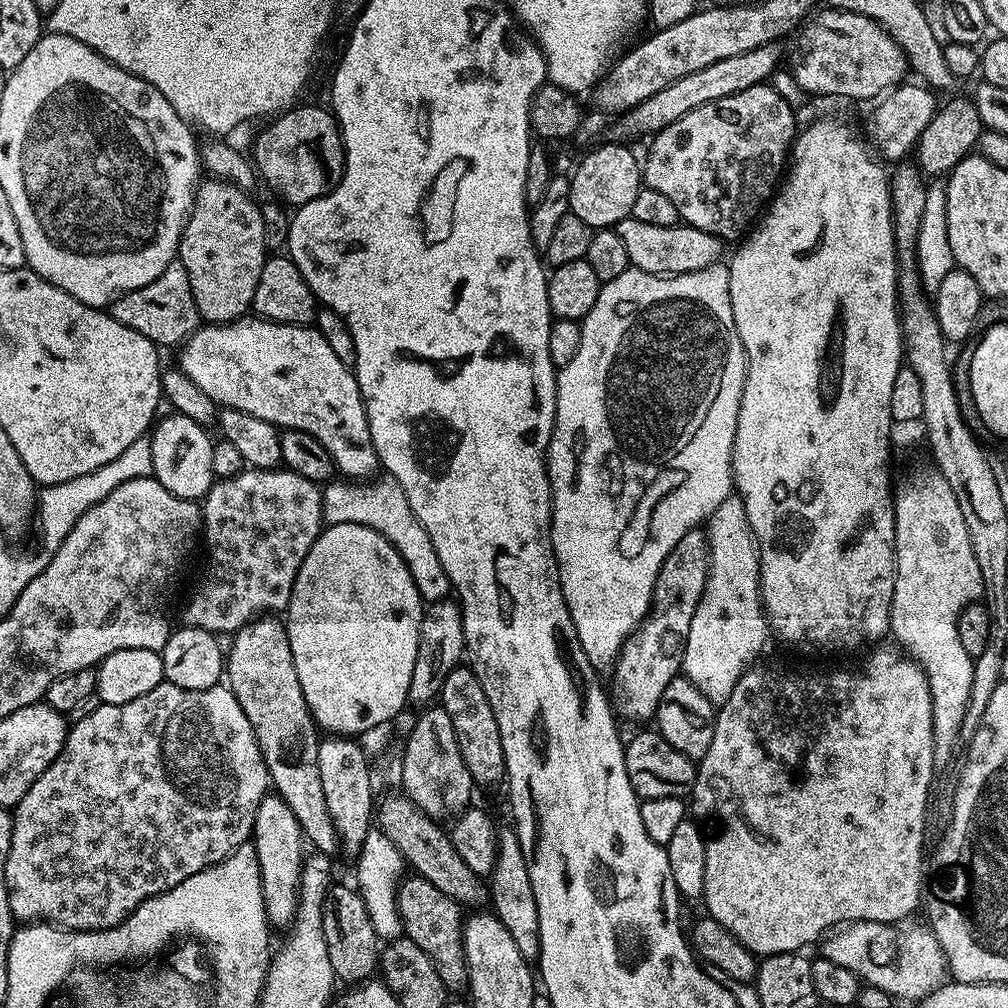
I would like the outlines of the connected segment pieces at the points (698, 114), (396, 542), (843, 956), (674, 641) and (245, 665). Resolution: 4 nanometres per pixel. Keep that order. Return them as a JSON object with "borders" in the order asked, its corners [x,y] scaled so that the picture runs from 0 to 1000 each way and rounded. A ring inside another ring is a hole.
{"borders":[[[[761,82],[749,83],[744,85],[744,89],[700,101],[646,136],[643,156],[637,159],[638,182],[653,188],[653,192],[661,192],[661,196],[669,200],[669,208],[673,208],[678,221],[700,228],[719,240],[729,239],[747,225],[748,219],[771,189],[772,180],[792,134],[790,115],[780,97]]],[[[380,474],[375,480],[369,480],[366,484],[357,484],[361,482],[350,482],[345,478],[337,478],[341,480],[329,480],[325,478],[320,481],[321,489],[321,519],[327,520],[358,520],[364,524],[369,524],[375,530],[379,530],[393,544],[394,550],[400,554],[401,560],[407,565],[407,573],[411,577],[411,581],[415,585],[418,596],[428,597],[430,595],[438,595],[445,590],[446,580],[442,565],[438,565],[438,557],[435,555],[435,550],[431,546],[431,538],[427,538],[427,530],[423,530],[423,526],[419,522],[419,518],[415,518],[415,514],[411,510],[411,506],[407,506],[407,498],[403,498],[403,490],[399,486],[399,482],[395,482],[395,478],[388,474]]],[[[850,913],[848,917],[834,920],[816,934],[816,951],[839,958],[854,973],[878,984],[882,990],[889,991],[890,988],[893,992],[917,993],[938,975],[942,964],[940,951],[924,920],[897,920],[901,919]]],[[[697,523],[686,524],[665,546],[661,558],[651,574],[647,590],[647,601],[639,616],[619,639],[615,653],[610,660],[611,687],[627,710],[650,711],[661,681],[676,670],[679,657],[679,642],[685,629],[685,617],[702,572],[702,530]]],[[[259,613],[249,623],[233,628],[232,642],[227,642],[224,653],[226,682],[250,721],[270,718],[270,714],[278,714],[278,710],[310,710],[296,677],[296,665],[292,665],[292,649],[288,649],[285,622],[270,615],[273,614]]]]}

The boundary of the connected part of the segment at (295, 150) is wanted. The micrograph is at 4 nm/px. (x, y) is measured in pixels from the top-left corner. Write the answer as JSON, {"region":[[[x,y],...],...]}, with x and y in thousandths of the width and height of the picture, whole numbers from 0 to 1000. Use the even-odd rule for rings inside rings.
{"region":[[[301,103],[277,112],[269,120],[271,123],[255,137],[248,152],[257,178],[275,187],[279,196],[289,204],[314,198],[326,189],[327,184],[335,182],[341,171],[341,147],[328,110],[324,106]]]}

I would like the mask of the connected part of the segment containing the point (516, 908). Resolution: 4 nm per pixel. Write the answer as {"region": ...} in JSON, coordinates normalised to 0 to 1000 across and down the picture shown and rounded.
{"region":[[[504,819],[491,826],[492,854],[482,877],[482,885],[488,889],[487,904],[502,919],[506,931],[510,931],[510,938],[514,938],[514,946],[528,954],[536,946],[536,924],[534,923],[534,895],[530,895],[530,879],[526,879],[526,867],[522,863],[522,851],[518,847],[518,839],[512,830],[511,820]]]}

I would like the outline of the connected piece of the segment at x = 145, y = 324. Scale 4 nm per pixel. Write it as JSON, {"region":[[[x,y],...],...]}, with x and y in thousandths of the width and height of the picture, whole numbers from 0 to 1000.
{"region":[[[177,260],[165,264],[165,268],[161,268],[161,272],[153,276],[153,280],[149,280],[149,284],[141,284],[115,295],[109,303],[109,312],[117,319],[129,323],[129,327],[137,327],[137,331],[141,331],[156,343],[182,342],[199,320],[192,292],[188,288],[188,276]]]}

